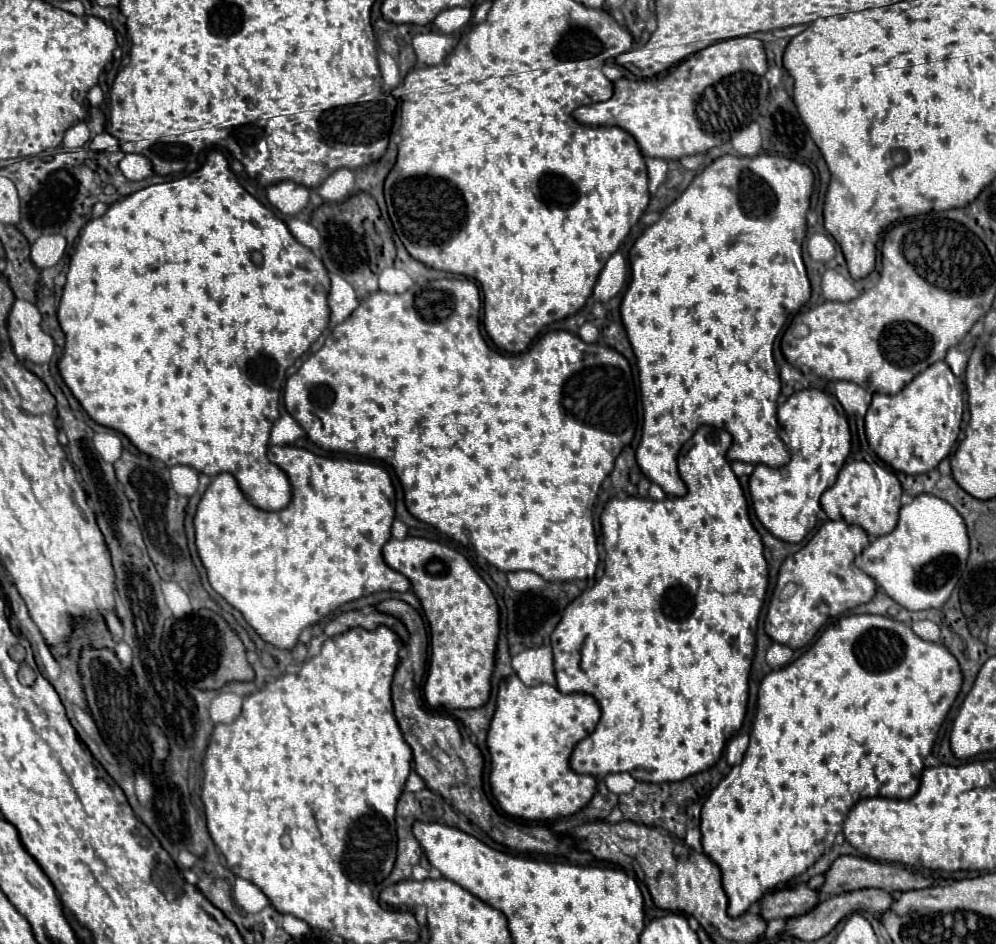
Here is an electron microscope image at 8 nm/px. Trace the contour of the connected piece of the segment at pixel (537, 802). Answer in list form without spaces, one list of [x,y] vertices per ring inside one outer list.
[[[516,674],[502,680],[496,712],[488,730],[488,750],[492,760],[490,784],[501,810],[510,817],[526,821],[556,821],[568,818],[582,810],[596,794],[596,778],[578,774],[570,768],[570,756],[574,746],[590,736],[600,720],[600,706],[590,694],[562,694],[550,684],[526,686]]]

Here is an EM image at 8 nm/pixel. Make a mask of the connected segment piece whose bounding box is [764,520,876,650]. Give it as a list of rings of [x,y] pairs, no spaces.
[[[844,520],[824,522],[810,542],[782,564],[768,605],[766,634],[778,644],[798,650],[808,646],[830,618],[870,602],[876,592],[876,582],[854,564],[856,554],[864,546],[868,546],[864,528],[846,524]]]

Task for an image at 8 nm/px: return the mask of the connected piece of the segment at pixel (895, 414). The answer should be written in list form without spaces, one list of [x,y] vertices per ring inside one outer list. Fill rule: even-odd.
[[[936,362],[906,384],[898,394],[874,394],[865,415],[868,444],[884,464],[906,474],[934,470],[952,450],[962,424],[962,384],[946,362]]]

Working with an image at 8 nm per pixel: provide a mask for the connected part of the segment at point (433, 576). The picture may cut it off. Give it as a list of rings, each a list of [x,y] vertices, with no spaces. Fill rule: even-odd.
[[[406,538],[384,544],[384,560],[412,582],[428,621],[432,658],[423,686],[423,696],[430,708],[480,708],[490,698],[490,678],[496,662],[496,644],[500,634],[498,602],[474,570],[474,566],[454,548],[426,540]]]

